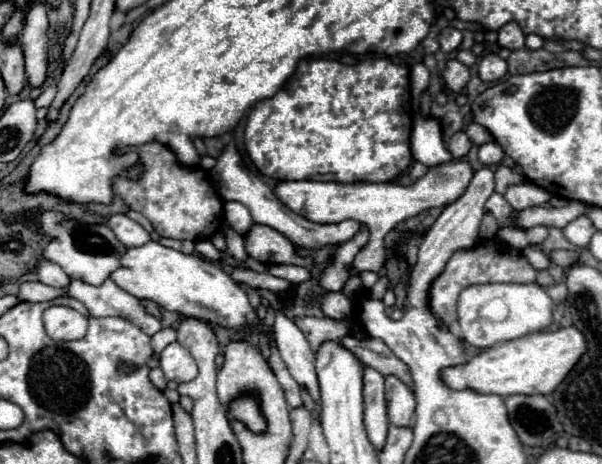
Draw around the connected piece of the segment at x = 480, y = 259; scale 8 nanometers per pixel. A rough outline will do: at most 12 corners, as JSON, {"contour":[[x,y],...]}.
{"contour":[[498,242],[460,250],[430,288],[430,308],[456,320],[460,290],[536,282],[520,252]]}

